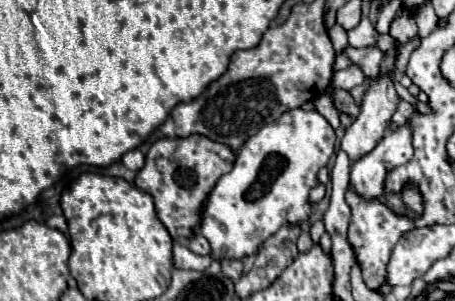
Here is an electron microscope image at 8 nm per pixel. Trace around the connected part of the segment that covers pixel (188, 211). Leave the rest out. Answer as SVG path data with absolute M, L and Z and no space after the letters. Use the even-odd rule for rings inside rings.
M193 133L189 137L163 137L149 147L145 165L137 171L135 185L153 195L157 215L167 227L169 235L175 241L189 239L197 229L197 221L201 221L201 205L205 205L209 189L213 189L221 175L233 169L235 159L237 153L233 149L229 149L225 143L211 141L205 135Z

